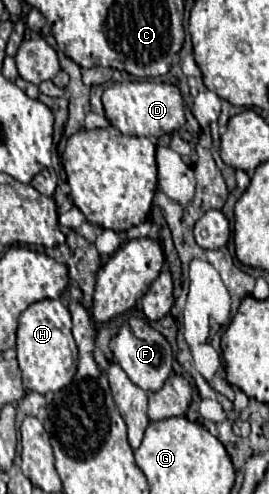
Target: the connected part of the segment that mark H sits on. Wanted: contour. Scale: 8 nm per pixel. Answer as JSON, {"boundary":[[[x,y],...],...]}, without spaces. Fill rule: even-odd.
{"boundary":[[[59,300],[35,302],[19,316],[17,362],[19,362],[19,368],[23,372],[25,390],[47,394],[47,392],[57,392],[57,390],[69,386],[69,382],[73,380],[75,370],[77,370],[77,346],[75,346],[75,340],[71,336],[71,314]]]}

